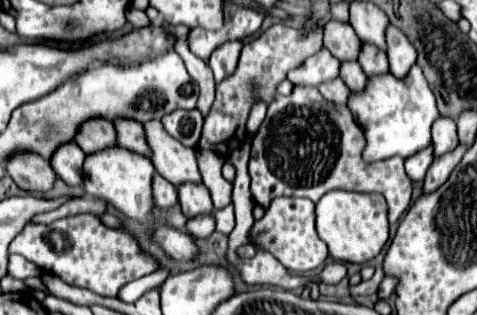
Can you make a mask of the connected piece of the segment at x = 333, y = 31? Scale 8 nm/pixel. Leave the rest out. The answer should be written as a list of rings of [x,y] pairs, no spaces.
[[[330,21],[326,25],[324,33],[324,47],[338,59],[338,61],[356,61],[358,53],[362,51],[362,41],[358,41],[358,35],[354,33],[352,25]]]

